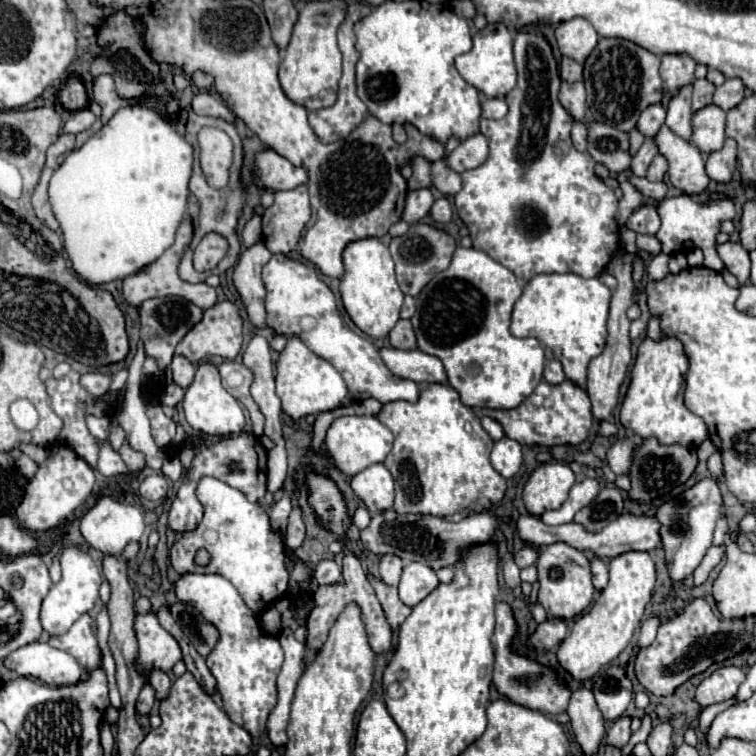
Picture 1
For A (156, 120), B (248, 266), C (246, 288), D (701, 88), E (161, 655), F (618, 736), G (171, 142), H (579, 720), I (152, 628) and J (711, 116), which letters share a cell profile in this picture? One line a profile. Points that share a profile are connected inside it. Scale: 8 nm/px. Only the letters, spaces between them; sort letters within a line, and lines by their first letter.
A G
B C
D
E I
F
H
J

